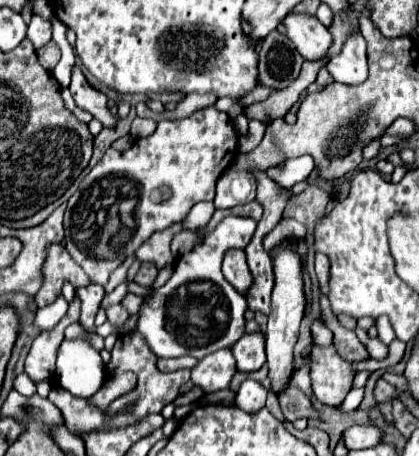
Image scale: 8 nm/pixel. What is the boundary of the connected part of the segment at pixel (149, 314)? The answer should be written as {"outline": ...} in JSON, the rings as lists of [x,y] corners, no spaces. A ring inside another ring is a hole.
{"outline":[[[225,217],[201,245],[177,261],[171,279],[163,287],[153,289],[151,295],[143,297],[135,331],[143,335],[145,343],[157,357],[195,355],[197,359],[203,359],[217,349],[231,347],[245,333],[243,313],[247,311],[247,303],[245,297],[225,281],[221,261],[229,247],[245,249],[255,233],[255,227],[257,221],[249,217]],[[165,327],[203,327],[203,333],[193,335],[191,345],[181,345],[176,341],[176,334]]]}

